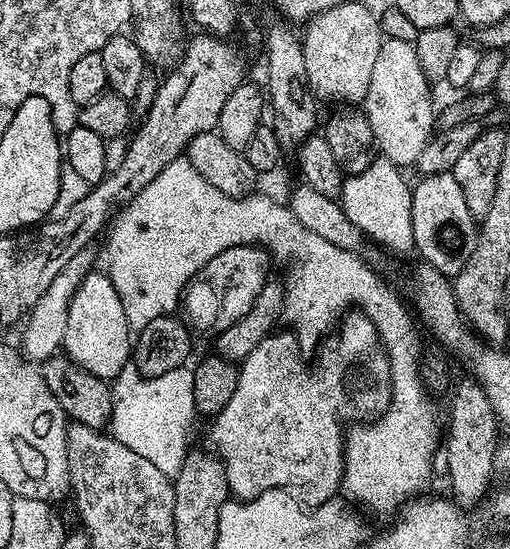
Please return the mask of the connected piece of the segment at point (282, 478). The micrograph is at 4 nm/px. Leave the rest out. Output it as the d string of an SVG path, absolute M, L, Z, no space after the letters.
M360 310L350 311L340 321L336 331L324 337L323 343L319 348L321 361L318 362L317 369L314 372L305 365L305 360L301 357L303 349L301 343L297 341L296 335L289 330L281 331L274 330L270 336L263 338L263 342L259 342L259 346L255 346L255 350L251 350L251 354L247 354L247 358L240 361L239 386L235 386L235 394L231 397L231 402L227 402L227 406L223 406L223 410L212 417L210 424L213 425L209 428L209 440L213 443L211 445L212 451L225 461L229 490L236 499L242 502L253 500L261 492L266 492L272 488L283 488L296 490L300 499L306 505L316 506L334 499L341 492L341 479L343 478L343 466L345 465L345 434L347 431L346 425L341 425L341 416L354 416L352 419L357 422L372 422L377 417L382 416L388 410L389 403L393 397L393 375L389 365L389 356L385 352L385 345L381 343L381 335L375 330L371 318L367 318L364 312Z

